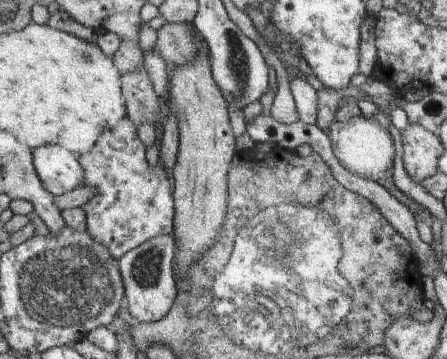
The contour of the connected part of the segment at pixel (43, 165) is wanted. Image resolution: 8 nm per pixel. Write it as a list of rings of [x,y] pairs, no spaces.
[[[58,145],[33,149],[35,167],[44,186],[60,196],[84,184],[84,167],[77,154]]]

